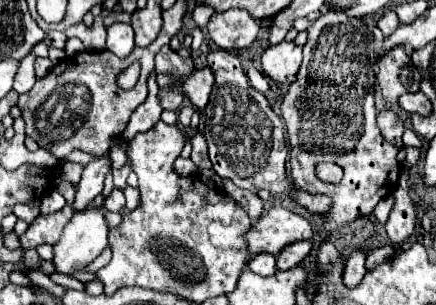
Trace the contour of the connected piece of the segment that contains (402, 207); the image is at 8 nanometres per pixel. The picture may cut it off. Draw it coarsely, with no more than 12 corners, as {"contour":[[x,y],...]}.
{"contour":[[402,172],[393,192],[394,208],[386,234],[394,248],[416,226],[409,196],[409,172]]}

